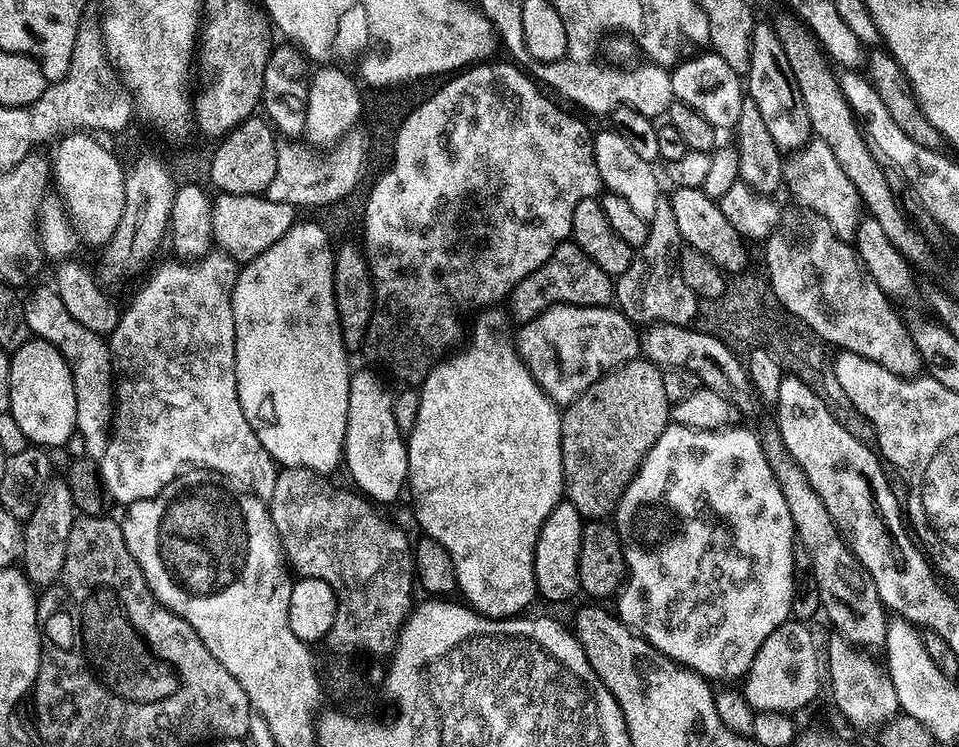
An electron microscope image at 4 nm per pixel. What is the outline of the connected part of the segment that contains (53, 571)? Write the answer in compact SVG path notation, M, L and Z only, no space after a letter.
M53 475L46 482L46 486L38 498L38 506L34 506L34 510L29 514L27 520L23 521L25 550L22 571L33 585L47 586L60 575L68 549L70 530L77 515L67 479L63 475Z

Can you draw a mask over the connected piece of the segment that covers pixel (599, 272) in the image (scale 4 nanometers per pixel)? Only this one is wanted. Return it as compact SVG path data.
M565 242L557 246L554 254L550 254L550 258L546 258L546 262L542 262L542 266L538 266L538 270L534 270L534 274L526 274L526 278L522 278L522 282L512 285L512 292L506 297L506 305L508 304L508 312L512 315L516 326L523 326L529 324L538 313L546 311L547 308L553 308L556 304L607 308L613 303L613 300L613 277L608 276L606 270L602 270L602 266L598 266L598 262L594 262L594 258L590 258L590 254L583 252L575 242Z

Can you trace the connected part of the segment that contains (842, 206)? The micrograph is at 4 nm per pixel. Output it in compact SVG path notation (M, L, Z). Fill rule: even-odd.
M813 138L799 149L784 165L784 184L792 191L792 196L796 199L793 201L797 205L822 214L822 218L830 222L830 226L842 240L855 241L862 221L860 194L854 188L854 182L846 178L842 166L834 162L834 153L830 151L830 146L826 146L826 142Z

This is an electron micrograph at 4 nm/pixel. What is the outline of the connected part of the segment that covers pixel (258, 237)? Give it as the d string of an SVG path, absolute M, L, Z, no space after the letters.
M221 192L212 203L212 243L231 260L247 262L262 254L278 240L286 230L297 223L297 209L282 202L274 202L267 195L243 196Z

